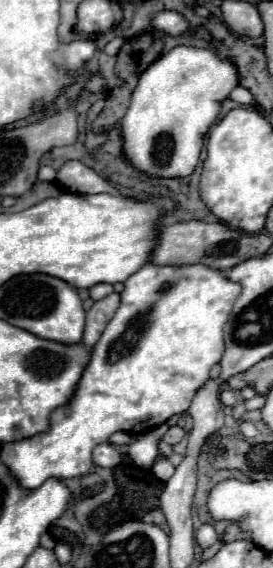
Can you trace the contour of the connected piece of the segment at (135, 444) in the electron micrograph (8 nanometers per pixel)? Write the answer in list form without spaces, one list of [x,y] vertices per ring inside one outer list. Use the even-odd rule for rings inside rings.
[[[164,423],[142,435],[136,435],[134,441],[128,445],[128,455],[132,457],[132,461],[140,467],[150,467],[158,455],[158,443],[166,431],[168,431],[168,425]]]

